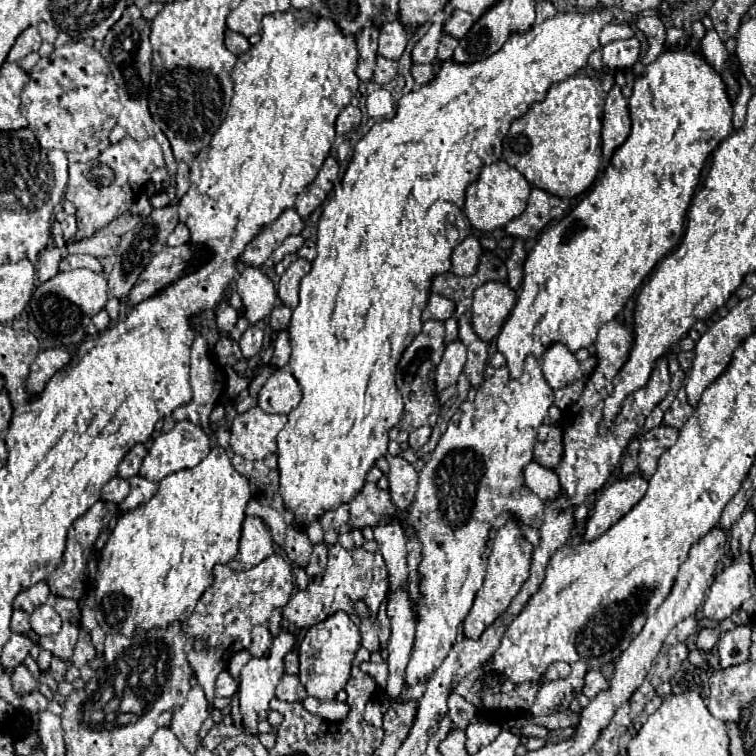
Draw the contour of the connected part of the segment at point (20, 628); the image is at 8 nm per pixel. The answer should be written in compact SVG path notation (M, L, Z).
M12 609L12 621L10 621L10 631L12 633L22 633L28 635L30 627L28 627L28 615L20 609Z

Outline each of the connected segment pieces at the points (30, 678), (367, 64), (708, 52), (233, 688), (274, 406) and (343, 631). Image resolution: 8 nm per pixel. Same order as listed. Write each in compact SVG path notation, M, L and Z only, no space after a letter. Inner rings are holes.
M18 665L14 667L14 673L12 673L12 687L18 695L28 695L36 689L36 677L30 673L30 669L26 665Z
M366 27L356 37L358 45L358 67L356 75L360 81L370 81L374 63L376 63L376 45L378 45L378 27Z
M710 29L710 31L704 33L704 37L700 39L700 49L702 49L704 59L722 75L724 83L728 85L730 97L734 97L736 91L738 91L738 85L736 85L736 81L732 79L732 75L728 71L728 53L726 53L724 43L720 41L720 37L716 35L714 29Z
M222 671L216 679L216 697L232 697L236 691L238 691L238 681L228 671Z
M278 369L260 389L258 407L266 413L286 415L292 407L300 403L298 381L286 369Z
M342 611L310 627L298 647L298 659L300 659L298 679L304 685L306 693L320 701L332 701L336 693L342 691L346 681L350 679L350 667L358 647L360 647L360 631L356 623Z

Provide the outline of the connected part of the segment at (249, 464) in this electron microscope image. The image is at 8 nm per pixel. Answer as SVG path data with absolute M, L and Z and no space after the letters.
M240 455L232 457L232 467L242 473L250 481L250 495L260 505L270 505L280 511L288 521L292 519L292 511L284 505L278 495L278 463L276 455L268 455L260 461L248 461Z

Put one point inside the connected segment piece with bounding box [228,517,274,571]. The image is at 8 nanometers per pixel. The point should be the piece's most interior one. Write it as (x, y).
(256, 542)

